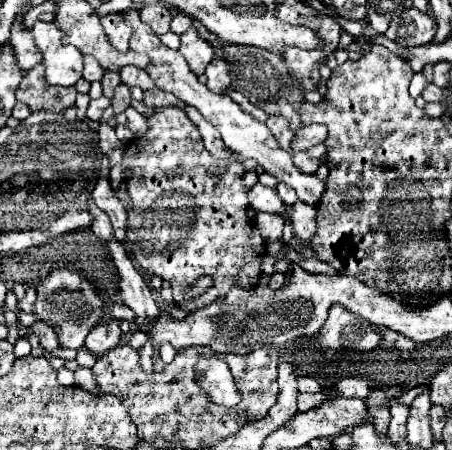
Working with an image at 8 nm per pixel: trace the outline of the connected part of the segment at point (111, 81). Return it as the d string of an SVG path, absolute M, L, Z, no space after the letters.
M106 71L104 77L102 77L102 87L104 87L104 95L106 97L112 97L114 93L114 87L120 85L120 75L116 71Z

